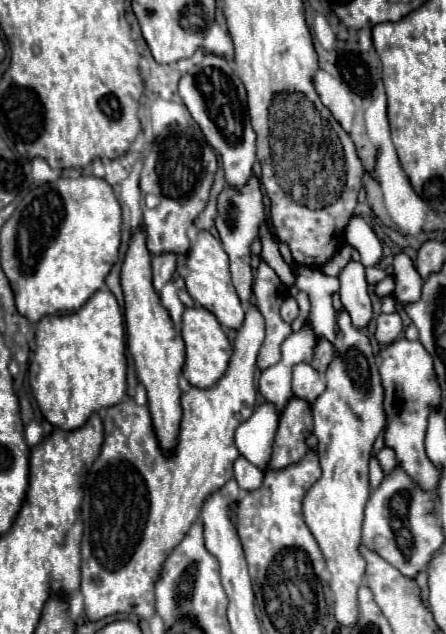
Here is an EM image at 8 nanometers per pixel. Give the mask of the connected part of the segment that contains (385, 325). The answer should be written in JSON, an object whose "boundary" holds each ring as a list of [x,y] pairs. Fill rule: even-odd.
{"boundary":[[[396,312],[394,314],[380,314],[376,318],[376,340],[378,340],[378,344],[382,344],[382,346],[392,344],[400,332],[402,332],[402,320]]]}

